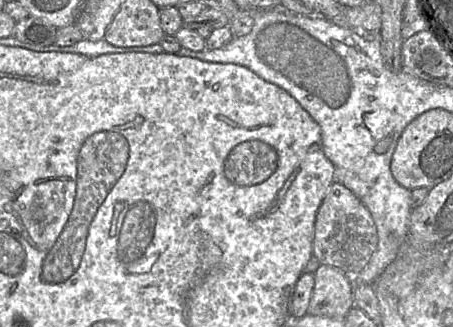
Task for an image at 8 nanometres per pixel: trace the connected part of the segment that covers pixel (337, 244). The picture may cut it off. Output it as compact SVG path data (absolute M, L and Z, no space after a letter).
M333 182L315 217L312 240L315 261L339 268L348 275L356 275L369 263L377 244L377 230L368 209L349 189Z

